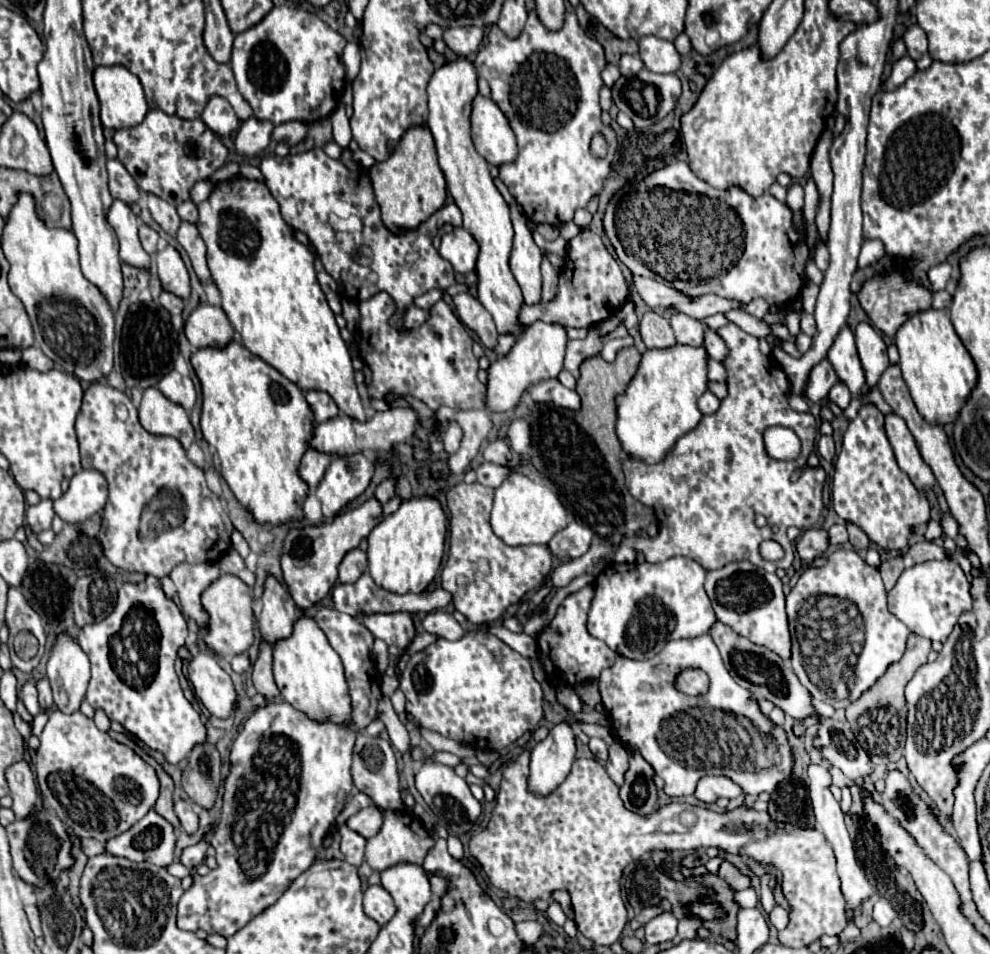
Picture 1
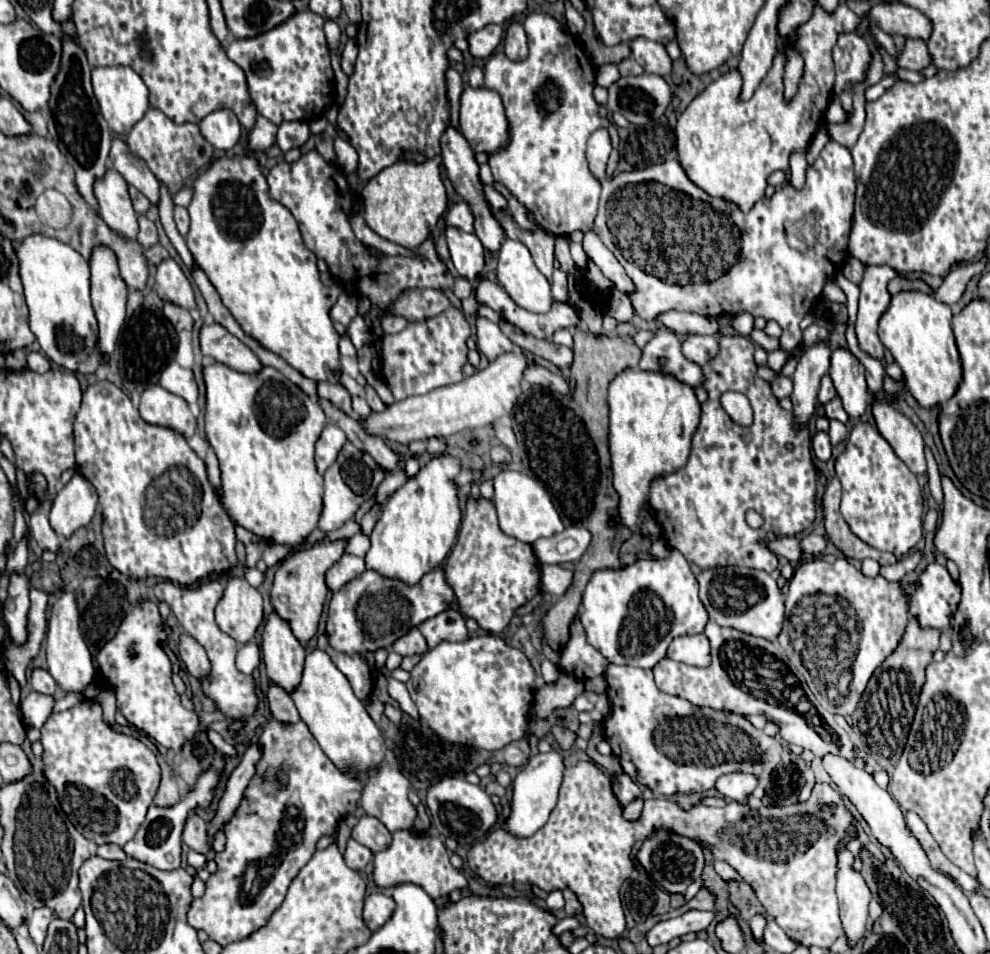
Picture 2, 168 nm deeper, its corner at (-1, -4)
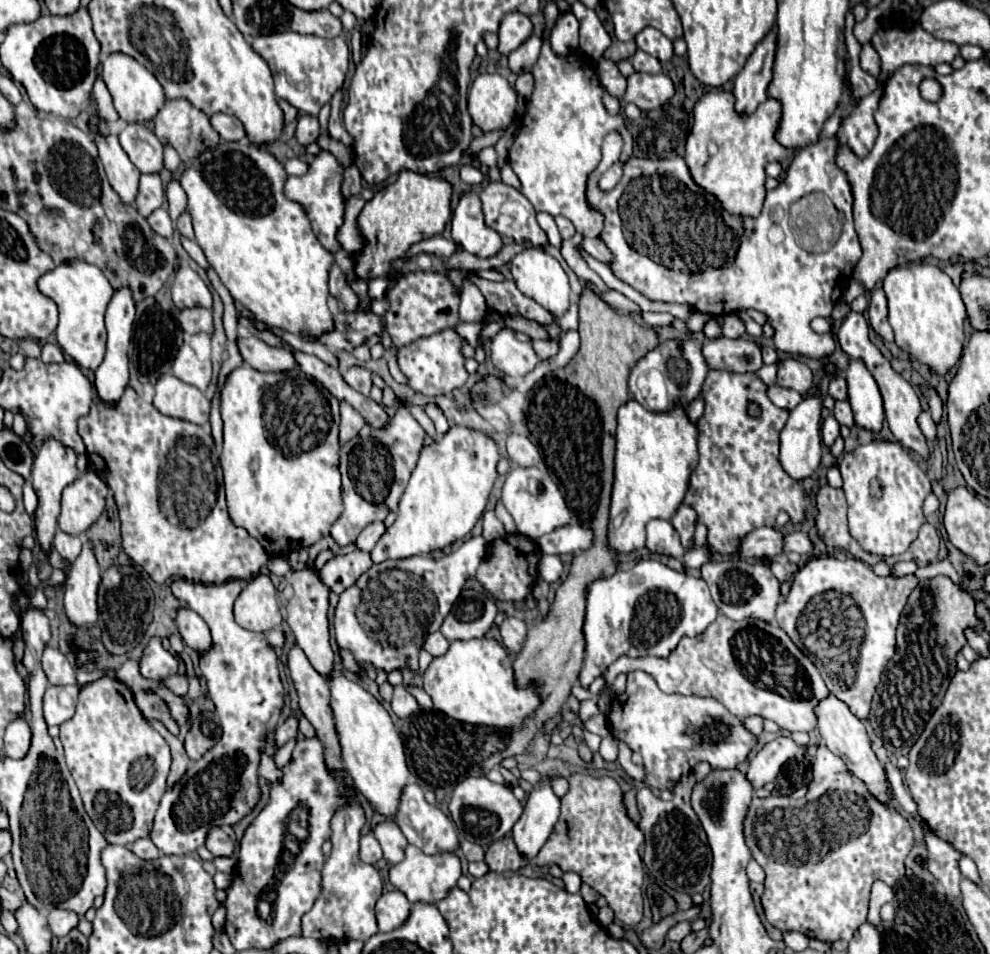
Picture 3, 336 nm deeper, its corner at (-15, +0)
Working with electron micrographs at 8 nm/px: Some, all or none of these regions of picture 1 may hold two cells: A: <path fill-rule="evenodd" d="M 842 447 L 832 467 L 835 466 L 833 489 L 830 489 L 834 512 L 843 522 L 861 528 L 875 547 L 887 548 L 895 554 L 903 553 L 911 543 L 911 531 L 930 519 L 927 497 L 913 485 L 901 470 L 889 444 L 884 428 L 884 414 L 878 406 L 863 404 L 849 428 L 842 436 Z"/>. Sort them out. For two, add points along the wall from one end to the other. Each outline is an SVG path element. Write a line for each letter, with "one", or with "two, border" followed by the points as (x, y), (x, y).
A: one

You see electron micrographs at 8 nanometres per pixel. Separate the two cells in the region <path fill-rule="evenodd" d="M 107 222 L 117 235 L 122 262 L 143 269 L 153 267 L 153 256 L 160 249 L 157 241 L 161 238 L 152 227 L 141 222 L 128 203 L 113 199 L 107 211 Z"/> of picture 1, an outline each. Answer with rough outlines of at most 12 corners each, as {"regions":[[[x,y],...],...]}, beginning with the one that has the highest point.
{"regions":[[[113,199],[107,222],[117,235],[122,262],[153,267],[140,243],[140,217]],[[141,222],[138,234],[143,249],[153,257],[161,241],[152,227]]]}

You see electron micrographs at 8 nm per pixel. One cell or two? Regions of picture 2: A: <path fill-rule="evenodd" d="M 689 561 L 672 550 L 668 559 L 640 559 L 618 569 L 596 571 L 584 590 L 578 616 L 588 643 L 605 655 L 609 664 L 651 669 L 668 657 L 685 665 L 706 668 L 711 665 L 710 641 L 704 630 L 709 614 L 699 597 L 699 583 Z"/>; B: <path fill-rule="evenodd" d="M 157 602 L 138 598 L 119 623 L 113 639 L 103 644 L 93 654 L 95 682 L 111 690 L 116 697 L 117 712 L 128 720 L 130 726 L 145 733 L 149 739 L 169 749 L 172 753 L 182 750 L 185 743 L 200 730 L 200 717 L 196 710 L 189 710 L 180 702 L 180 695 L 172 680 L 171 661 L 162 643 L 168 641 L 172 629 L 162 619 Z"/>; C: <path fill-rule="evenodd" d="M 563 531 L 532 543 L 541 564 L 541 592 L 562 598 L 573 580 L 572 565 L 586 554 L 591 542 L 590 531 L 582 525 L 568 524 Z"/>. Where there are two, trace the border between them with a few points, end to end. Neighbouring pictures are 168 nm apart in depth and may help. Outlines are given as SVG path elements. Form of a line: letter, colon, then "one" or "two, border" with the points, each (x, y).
A: two, border (703, 632), (675, 637), (667, 646), (665, 656)
B: one
C: two, border (541, 564), (555, 563), (571, 566)

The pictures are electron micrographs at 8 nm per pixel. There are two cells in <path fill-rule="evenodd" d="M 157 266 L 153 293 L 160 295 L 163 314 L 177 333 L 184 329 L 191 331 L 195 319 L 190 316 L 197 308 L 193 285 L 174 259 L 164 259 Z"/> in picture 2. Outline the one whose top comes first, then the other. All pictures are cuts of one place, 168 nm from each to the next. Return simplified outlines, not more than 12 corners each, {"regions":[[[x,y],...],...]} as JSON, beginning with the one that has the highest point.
{"regions":[[[169,257],[157,266],[160,303],[196,311],[193,285]],[[161,303],[176,332],[192,330],[193,313],[175,303]]]}

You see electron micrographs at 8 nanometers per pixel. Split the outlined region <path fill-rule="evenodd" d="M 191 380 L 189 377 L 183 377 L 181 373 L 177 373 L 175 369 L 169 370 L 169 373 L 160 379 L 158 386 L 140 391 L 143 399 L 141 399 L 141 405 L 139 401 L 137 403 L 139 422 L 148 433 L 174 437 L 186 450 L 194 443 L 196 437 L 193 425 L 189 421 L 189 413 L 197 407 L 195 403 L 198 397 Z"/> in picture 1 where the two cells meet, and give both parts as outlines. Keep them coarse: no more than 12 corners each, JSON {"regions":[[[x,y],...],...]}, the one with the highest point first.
{"regions":[[[173,369],[158,387],[191,413],[198,397],[194,383]],[[141,390],[138,419],[148,433],[195,441],[190,414],[161,394]]]}

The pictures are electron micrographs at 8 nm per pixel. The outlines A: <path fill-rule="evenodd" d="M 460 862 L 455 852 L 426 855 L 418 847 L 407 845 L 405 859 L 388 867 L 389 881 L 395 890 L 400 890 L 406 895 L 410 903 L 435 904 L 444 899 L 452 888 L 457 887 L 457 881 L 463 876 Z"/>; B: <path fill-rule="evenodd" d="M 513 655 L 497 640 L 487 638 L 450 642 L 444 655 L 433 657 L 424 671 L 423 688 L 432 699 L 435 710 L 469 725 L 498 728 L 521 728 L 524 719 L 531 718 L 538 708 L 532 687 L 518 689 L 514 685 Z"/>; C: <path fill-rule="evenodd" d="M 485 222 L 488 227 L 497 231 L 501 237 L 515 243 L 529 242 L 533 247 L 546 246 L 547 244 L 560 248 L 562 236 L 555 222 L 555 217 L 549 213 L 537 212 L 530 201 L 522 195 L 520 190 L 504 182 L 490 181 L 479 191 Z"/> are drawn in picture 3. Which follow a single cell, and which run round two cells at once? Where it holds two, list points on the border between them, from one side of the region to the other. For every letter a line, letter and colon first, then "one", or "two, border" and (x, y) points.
A: one
B: one
C: two, border (537, 212), (536, 222), (545, 234), (548, 243)

